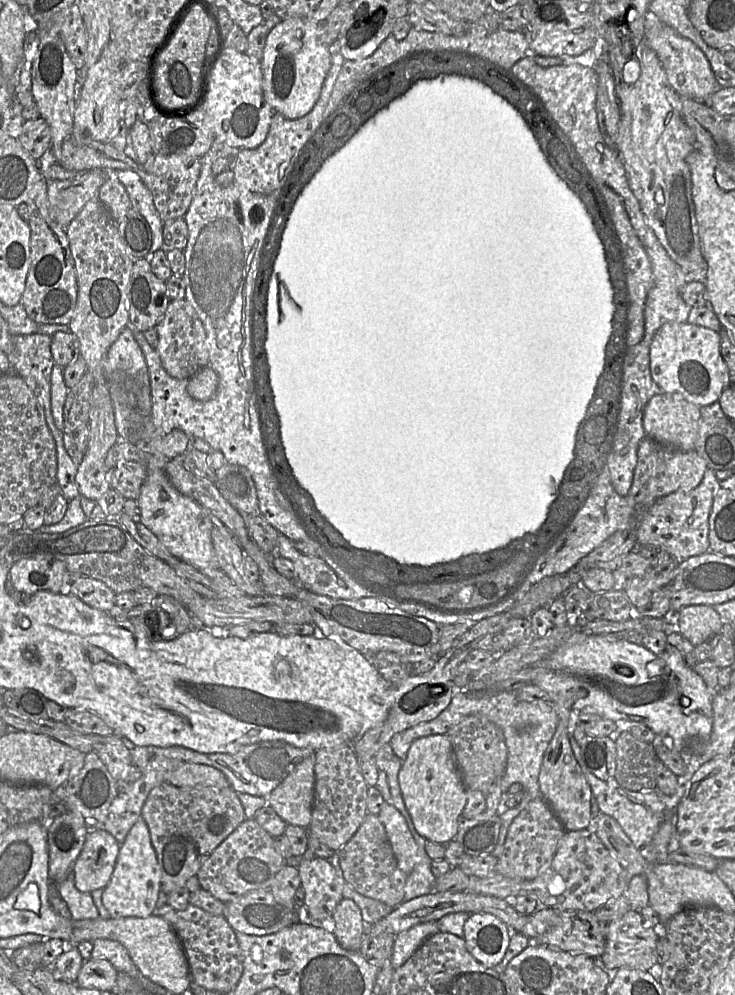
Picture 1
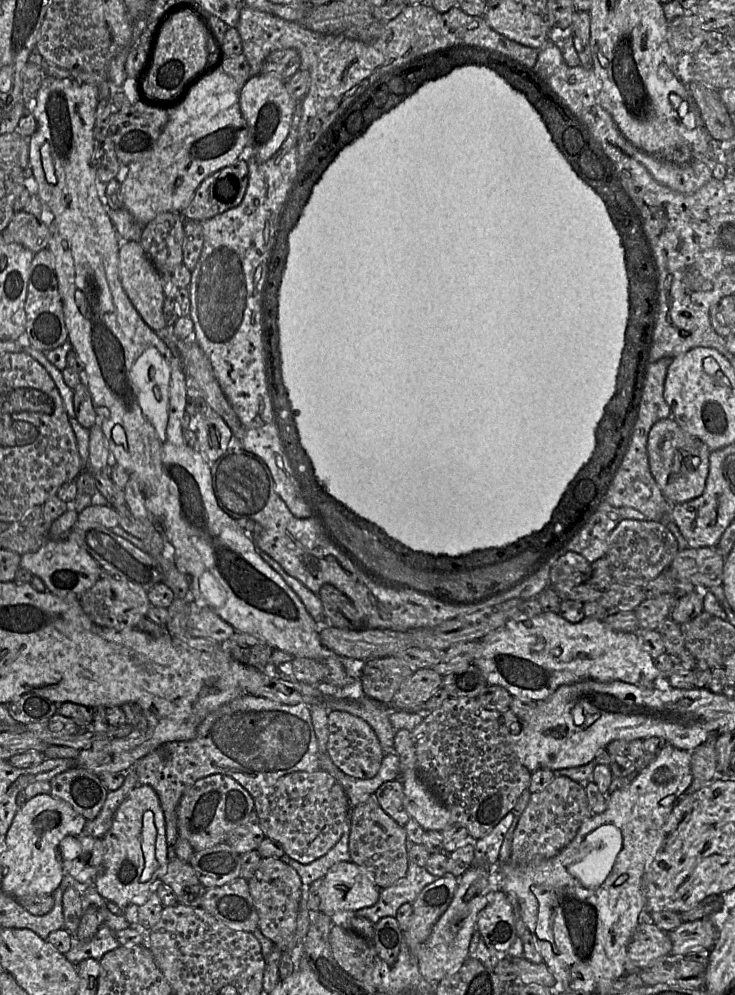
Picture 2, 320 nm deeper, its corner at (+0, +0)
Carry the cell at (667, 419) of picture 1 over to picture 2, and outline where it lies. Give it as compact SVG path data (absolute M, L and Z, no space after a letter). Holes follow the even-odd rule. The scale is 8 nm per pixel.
M672 417L661 419L652 426L647 450L651 474L671 504L692 500L703 493L711 451L702 441L686 433Z

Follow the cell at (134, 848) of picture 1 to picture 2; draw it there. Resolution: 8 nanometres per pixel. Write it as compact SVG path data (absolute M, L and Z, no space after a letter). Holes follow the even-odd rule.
M138 785L118 807L108 832L102 838L105 847L103 866L92 883L102 897L122 908L144 904L164 875L168 863L166 822L155 790Z

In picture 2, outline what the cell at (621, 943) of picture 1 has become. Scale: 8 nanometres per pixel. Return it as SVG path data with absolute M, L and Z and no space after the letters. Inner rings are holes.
M708 918L682 922L668 932L672 942L671 954L685 956L702 949L710 950L716 942L717 934L717 928Z

